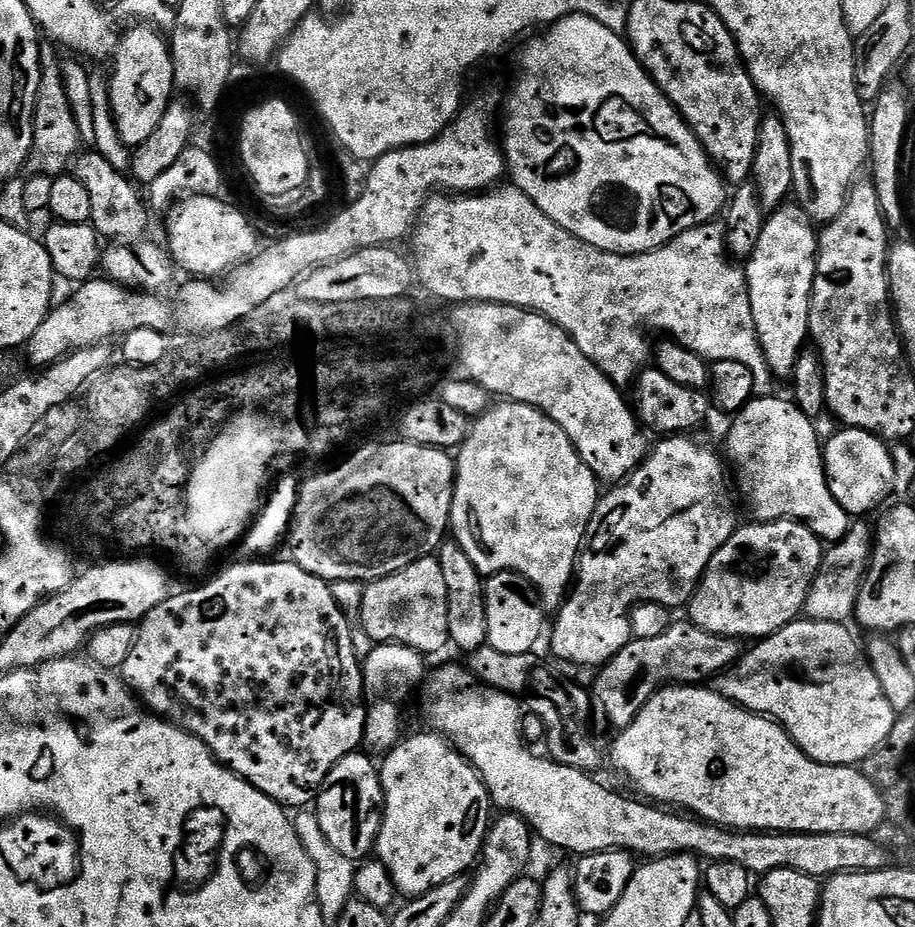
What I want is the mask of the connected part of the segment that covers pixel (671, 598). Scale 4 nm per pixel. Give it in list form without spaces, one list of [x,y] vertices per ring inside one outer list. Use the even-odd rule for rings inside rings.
[[[672,434],[667,438],[660,438],[655,441],[654,447],[644,457],[644,461],[634,469],[632,475],[627,477],[623,482],[603,493],[600,497],[599,504],[596,505],[596,512],[592,516],[592,521],[588,523],[588,537],[586,547],[578,561],[578,575],[574,580],[574,587],[570,595],[560,605],[555,613],[556,625],[551,625],[550,636],[552,632],[552,652],[560,660],[565,660],[573,666],[603,666],[608,661],[614,659],[616,655],[628,645],[629,640],[633,639],[632,635],[632,609],[637,604],[663,604],[669,610],[676,610],[679,604],[687,605],[691,601],[692,595],[696,593],[696,585],[700,583],[704,573],[708,570],[708,563],[714,558],[714,554],[733,534],[736,533],[738,521],[736,521],[736,504],[732,501],[733,489],[730,487],[730,476],[726,471],[725,461],[712,448],[707,448],[704,444],[699,444],[693,437],[688,434]]]

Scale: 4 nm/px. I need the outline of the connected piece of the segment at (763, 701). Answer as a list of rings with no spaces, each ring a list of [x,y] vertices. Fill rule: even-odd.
[[[797,618],[784,625],[782,630],[778,630],[772,636],[761,639],[752,649],[745,651],[740,659],[728,669],[727,672],[720,673],[714,680],[714,691],[719,696],[724,696],[732,700],[740,707],[748,709],[750,712],[758,712],[761,716],[769,717],[776,721],[785,732],[791,736],[792,741],[798,745],[810,759],[816,760],[820,764],[846,764],[856,766],[863,762],[874,750],[878,750],[886,742],[894,722],[898,719],[898,713],[886,702],[886,694],[882,694],[882,686],[874,674],[871,664],[868,663],[867,655],[856,645],[856,640],[852,637],[851,627],[834,622],[818,622],[807,618]]]

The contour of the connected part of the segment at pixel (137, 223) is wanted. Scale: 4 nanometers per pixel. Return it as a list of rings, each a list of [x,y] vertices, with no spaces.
[[[95,150],[77,155],[74,160],[74,175],[86,191],[90,194],[90,210],[92,218],[90,224],[101,237],[108,242],[135,242],[139,241],[148,228],[150,208],[145,197],[139,196],[137,185],[127,175],[114,170]]]

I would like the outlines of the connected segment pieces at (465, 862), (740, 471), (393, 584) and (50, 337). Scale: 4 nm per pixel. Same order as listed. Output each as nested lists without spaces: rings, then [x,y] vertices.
[[[432,730],[427,731],[417,736],[405,735],[383,757],[384,764],[382,760],[379,765],[384,791],[384,821],[376,839],[374,856],[382,862],[382,866],[386,866],[396,884],[397,893],[404,895],[405,892],[408,898],[418,897],[456,876],[464,876],[467,868],[471,869],[481,855],[494,813],[492,798],[476,767],[443,736]]]
[[[779,394],[757,395],[741,412],[735,413],[733,420],[736,421],[728,432],[726,460],[734,473],[735,487],[737,489],[740,487],[744,491],[744,500],[748,503],[749,510],[756,515],[753,517],[760,522],[799,520],[815,529],[821,541],[829,545],[846,538],[846,534],[853,526],[853,517],[839,505],[839,500],[830,492],[827,475],[824,472],[822,441],[816,434],[814,420],[802,412],[796,401],[792,398],[783,400]]]
[[[424,556],[402,570],[371,581],[364,590],[360,617],[366,634],[376,644],[405,644],[421,654],[449,647],[446,578],[442,578],[439,559]]]
[[[107,278],[87,279],[75,289],[68,301],[53,307],[48,316],[34,330],[26,345],[28,360],[33,369],[44,370],[56,366],[64,357],[73,352],[81,352],[84,348],[103,345],[111,336],[119,337],[130,330],[158,330],[171,333],[176,324],[176,312],[163,300],[164,296],[151,292],[133,290]]]

